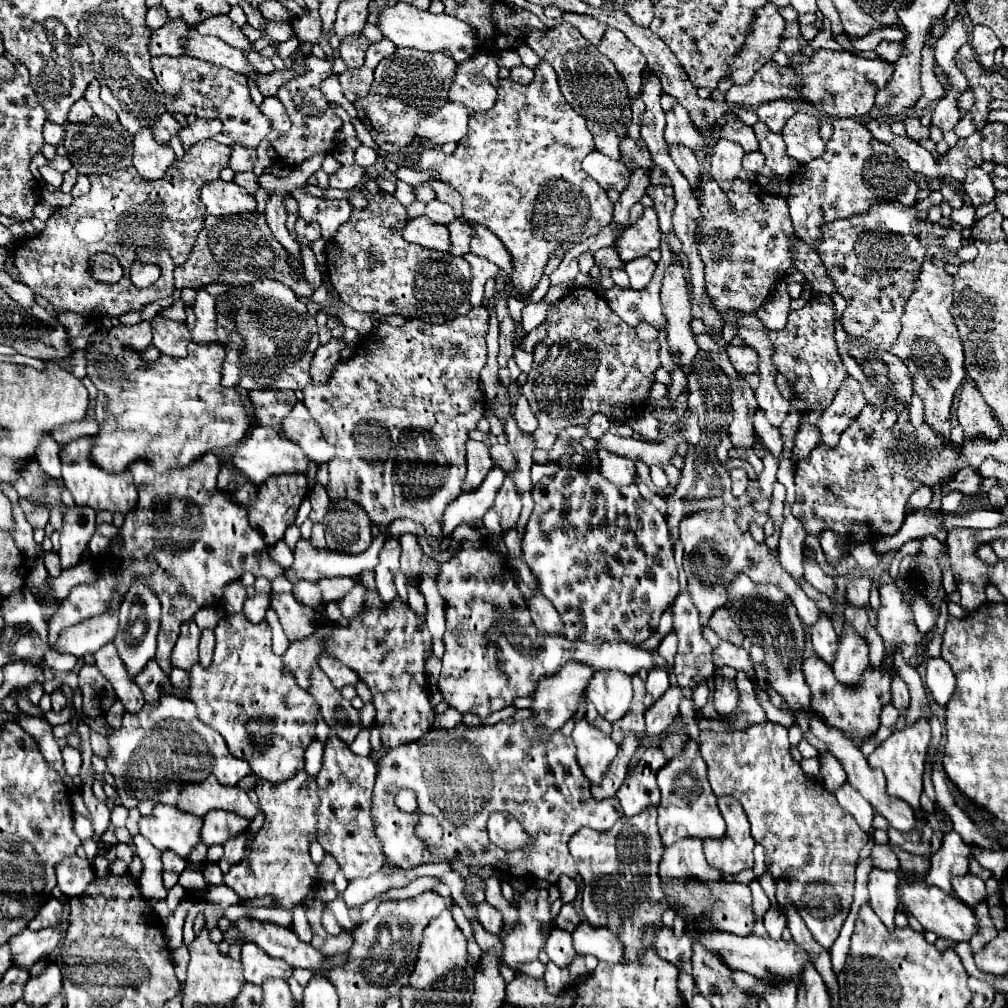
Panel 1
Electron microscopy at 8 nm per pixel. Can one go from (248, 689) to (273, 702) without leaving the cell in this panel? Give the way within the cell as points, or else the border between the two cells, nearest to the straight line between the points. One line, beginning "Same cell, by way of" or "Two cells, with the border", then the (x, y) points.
Same cell, by way of (259, 694)

